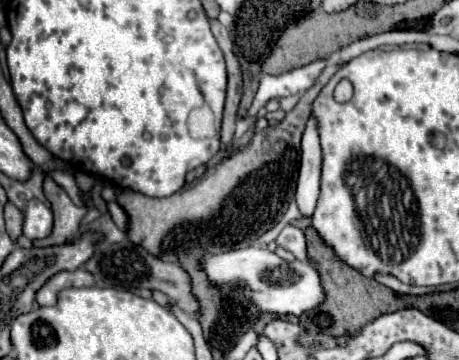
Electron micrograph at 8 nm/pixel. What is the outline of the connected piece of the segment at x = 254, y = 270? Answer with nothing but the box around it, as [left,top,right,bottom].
[204,247,326,315]

